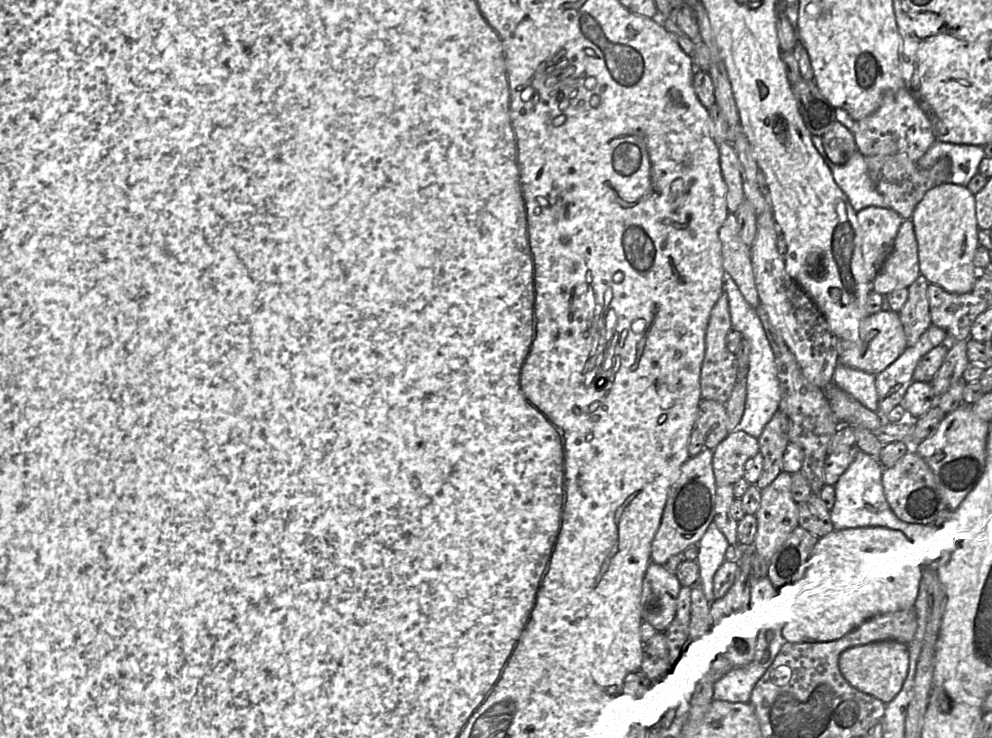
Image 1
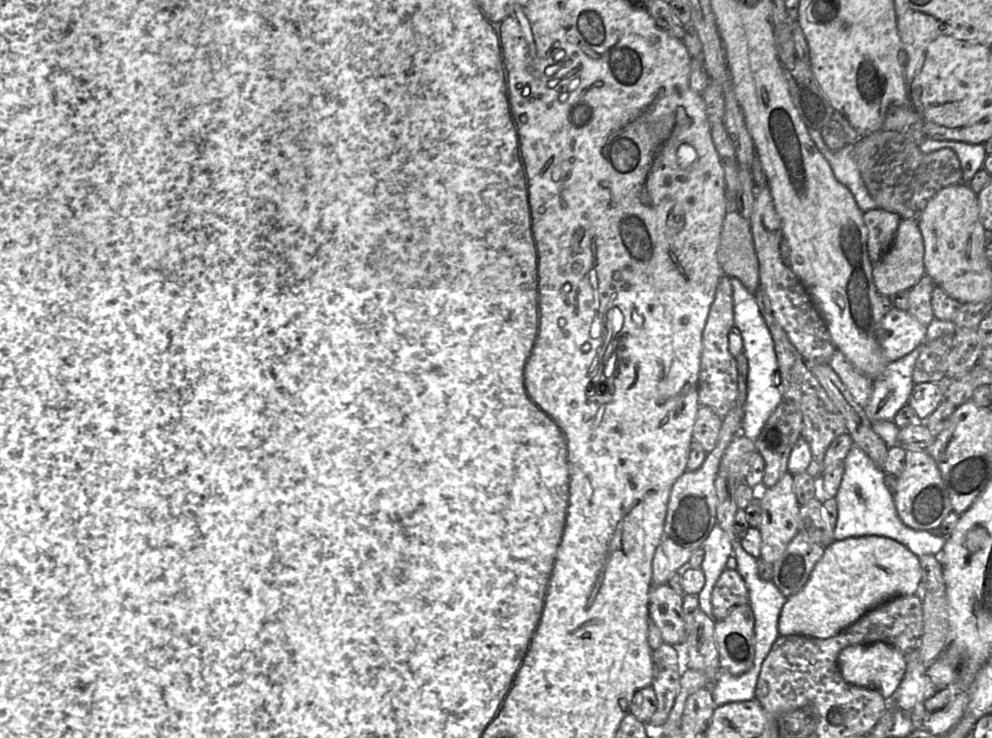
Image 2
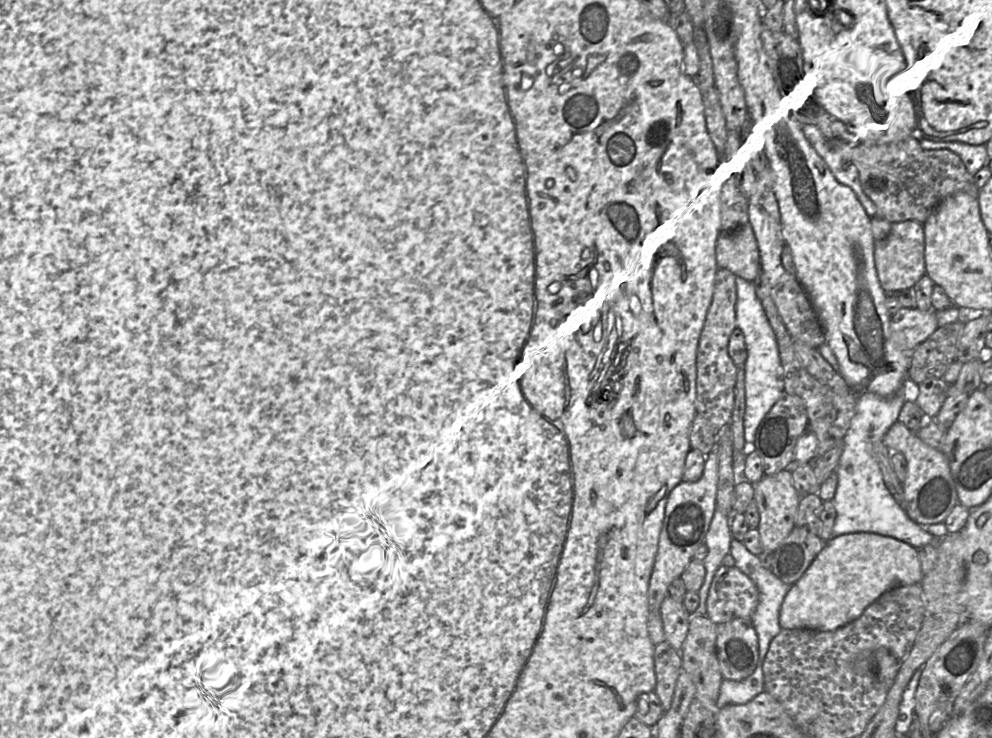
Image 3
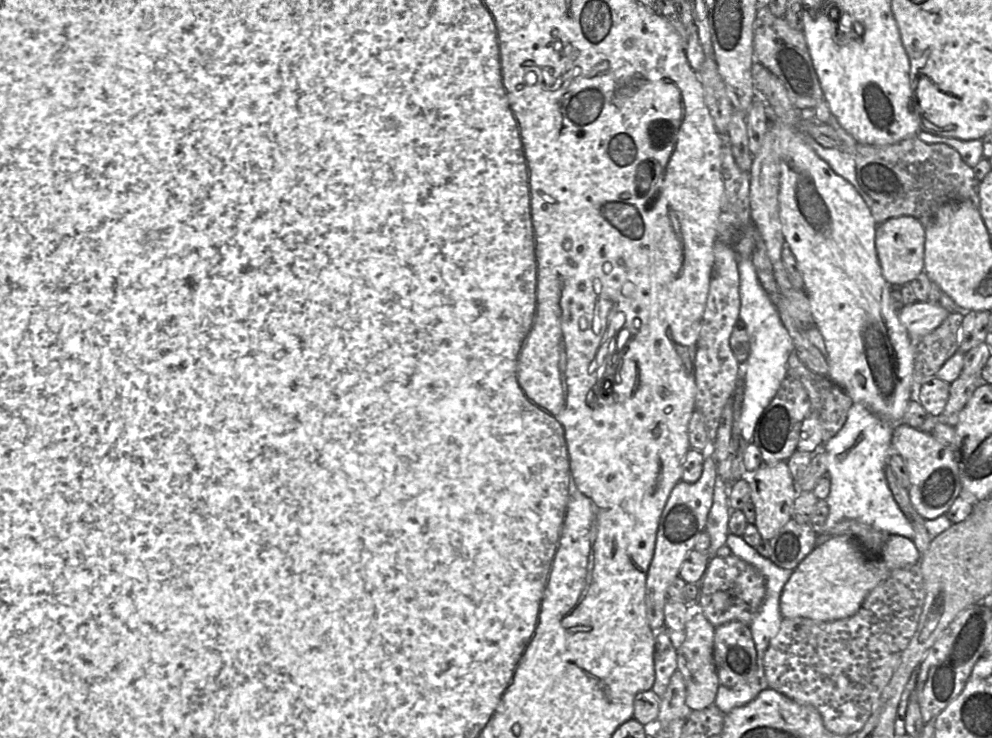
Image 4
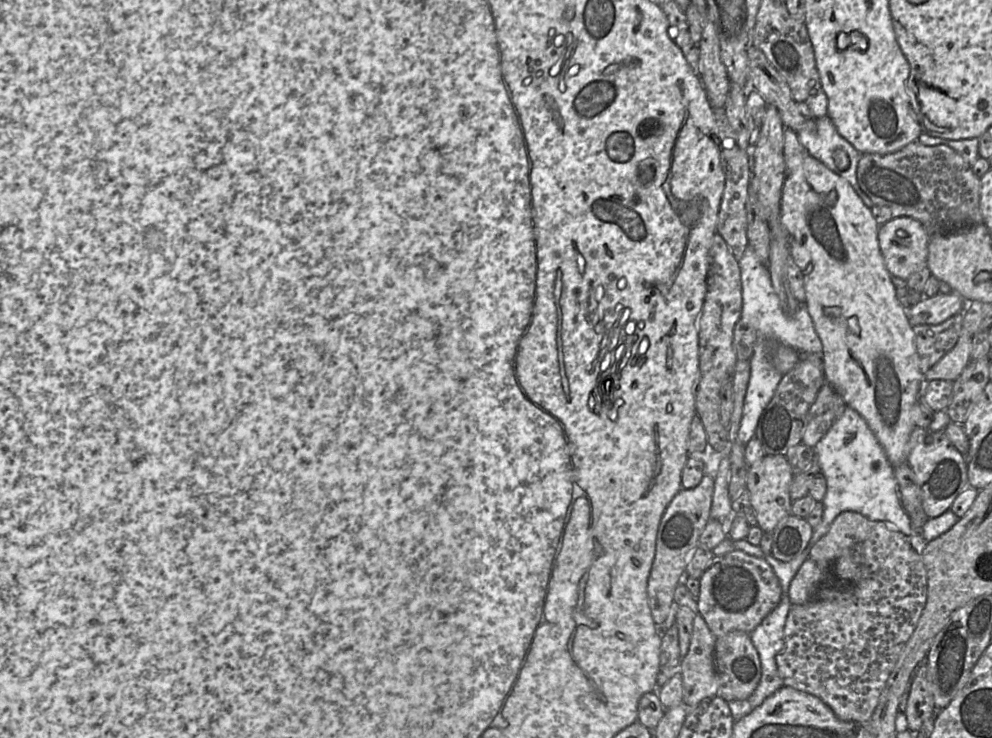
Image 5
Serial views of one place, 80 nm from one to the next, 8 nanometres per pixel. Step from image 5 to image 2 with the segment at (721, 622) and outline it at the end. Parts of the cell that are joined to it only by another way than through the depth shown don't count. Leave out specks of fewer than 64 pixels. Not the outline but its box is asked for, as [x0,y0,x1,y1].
[712,569,749,620]

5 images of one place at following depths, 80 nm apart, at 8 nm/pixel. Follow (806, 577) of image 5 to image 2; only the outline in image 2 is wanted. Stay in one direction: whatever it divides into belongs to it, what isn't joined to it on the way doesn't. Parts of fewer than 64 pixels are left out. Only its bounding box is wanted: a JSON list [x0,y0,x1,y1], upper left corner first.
[778,536,921,637]

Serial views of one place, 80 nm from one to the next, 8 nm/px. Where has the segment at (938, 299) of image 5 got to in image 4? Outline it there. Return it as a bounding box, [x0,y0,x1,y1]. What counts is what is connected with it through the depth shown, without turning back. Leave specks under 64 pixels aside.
[899,302,949,338]

